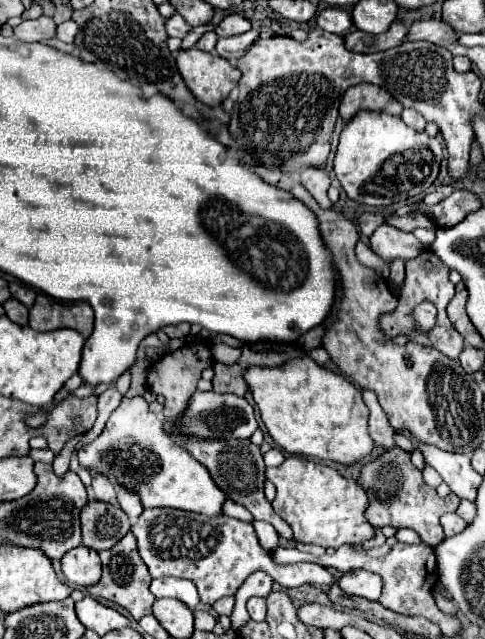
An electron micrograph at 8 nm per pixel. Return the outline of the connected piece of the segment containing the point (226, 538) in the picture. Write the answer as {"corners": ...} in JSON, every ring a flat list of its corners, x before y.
{"corners":[[155,507,145,509,139,519,131,525,131,533,137,537,139,555,149,567,151,577,183,577,195,583,201,603,213,605,217,599,225,595,235,595,241,583,253,571,265,571,273,577,281,587,301,587,305,583,315,585,331,585,335,579,325,567,315,563,293,563,279,565,273,561,273,553,265,551,259,545,257,533,251,523,243,523,231,519,227,515,221,517,205,517,191,511]]}

